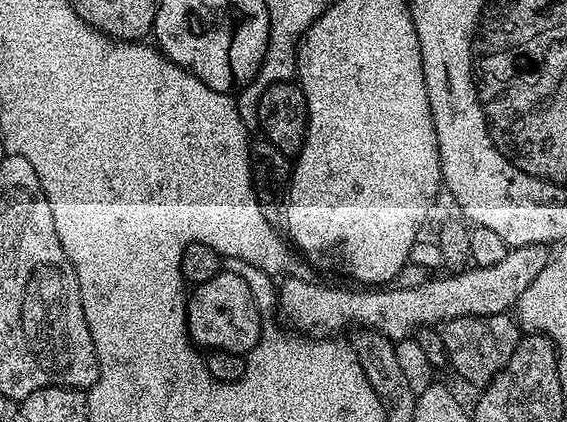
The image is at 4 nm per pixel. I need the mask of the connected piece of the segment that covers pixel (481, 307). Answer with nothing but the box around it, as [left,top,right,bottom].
[278,245,550,343]

